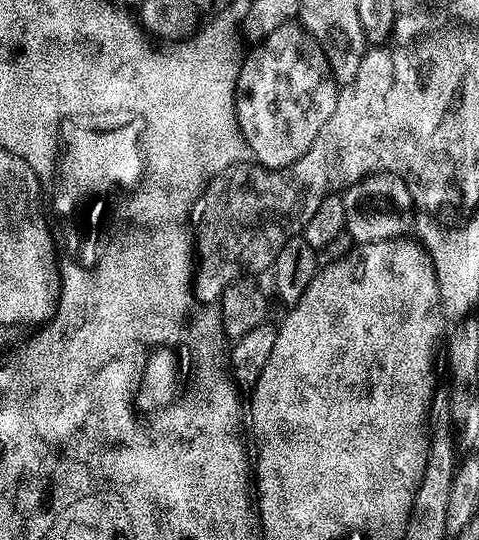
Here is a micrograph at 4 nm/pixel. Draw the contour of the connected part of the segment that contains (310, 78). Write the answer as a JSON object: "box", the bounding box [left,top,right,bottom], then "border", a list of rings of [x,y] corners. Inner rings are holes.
{"box":[235,21,340,169],"border":[[[292,21],[281,25],[281,29],[273,29],[273,33],[269,33],[269,37],[265,37],[261,42],[254,44],[244,54],[243,64],[239,70],[237,85],[235,86],[235,116],[239,122],[239,132],[243,135],[246,150],[250,154],[251,151],[255,154],[252,155],[254,162],[258,163],[260,167],[268,169],[278,169],[293,165],[293,161],[300,159],[313,145],[313,137],[317,137],[317,133],[321,133],[321,125],[325,125],[325,121],[329,121],[329,117],[333,117],[333,109],[337,109],[337,97],[340,90],[340,84],[336,83],[334,77],[331,76],[331,70],[329,69],[323,50],[317,45],[315,38],[298,22]]]}

